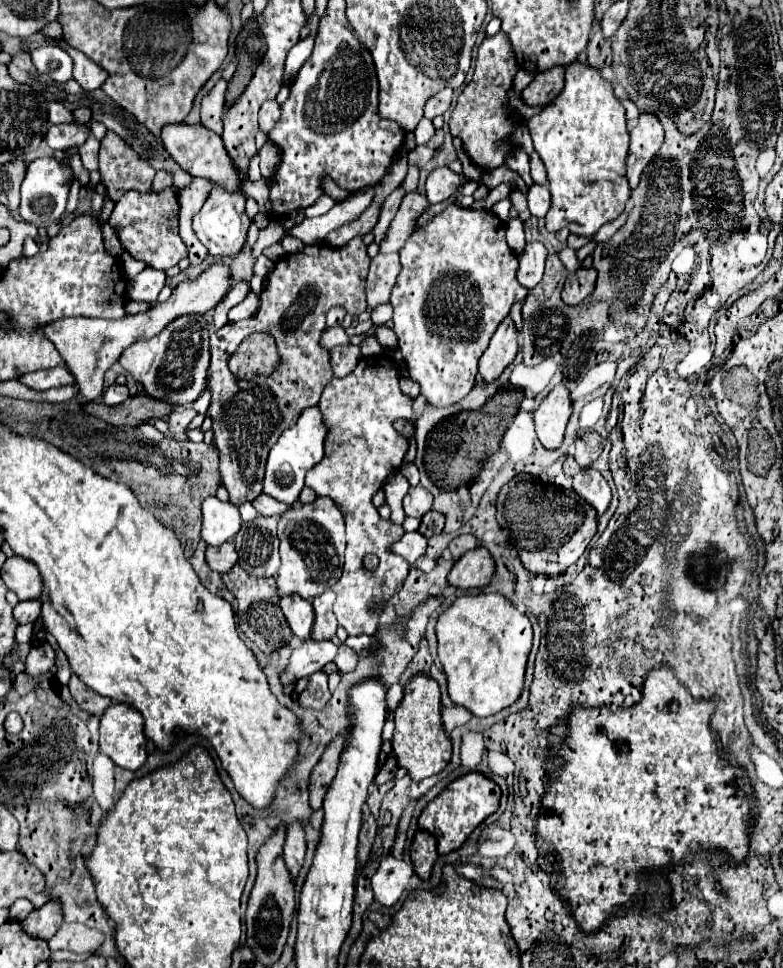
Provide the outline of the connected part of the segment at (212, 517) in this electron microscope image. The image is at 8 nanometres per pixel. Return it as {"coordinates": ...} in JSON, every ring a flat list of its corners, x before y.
{"coordinates":[[208,496,202,502,202,538,210,546,220,546,240,530,240,512,232,502]]}

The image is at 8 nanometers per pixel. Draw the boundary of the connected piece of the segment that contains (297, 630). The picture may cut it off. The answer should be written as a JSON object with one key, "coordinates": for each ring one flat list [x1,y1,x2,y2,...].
{"coordinates":[[298,594,292,596,282,596,280,598,280,608,292,628,292,632,298,638,308,638,312,624,314,624,314,612,312,612,312,604,304,598,300,598]]}

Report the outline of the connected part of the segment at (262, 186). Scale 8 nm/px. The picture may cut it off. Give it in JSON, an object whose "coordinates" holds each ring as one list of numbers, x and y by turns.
{"coordinates":[[264,178,258,180,258,182,246,180,246,182,242,184,242,188,244,188,244,194,246,194,246,196,256,198,256,202,260,204,260,212,270,214,272,202,270,202,270,198,268,198,268,194,270,194,270,184,268,184,268,180,264,180]]}

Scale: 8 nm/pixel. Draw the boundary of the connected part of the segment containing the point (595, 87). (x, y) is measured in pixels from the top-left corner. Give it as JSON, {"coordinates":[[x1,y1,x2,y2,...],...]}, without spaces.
{"coordinates":[[574,60,566,68,566,86,556,100,552,100,540,114,530,118,530,136,534,142,534,150,546,164,552,204,546,214,546,230,558,232,560,228,568,228,578,236,594,236,600,226,618,218,624,212,626,200,630,198,630,188,626,180,626,154,630,134,626,130,624,106,614,96,612,84,602,78,600,70,588,64]]}

